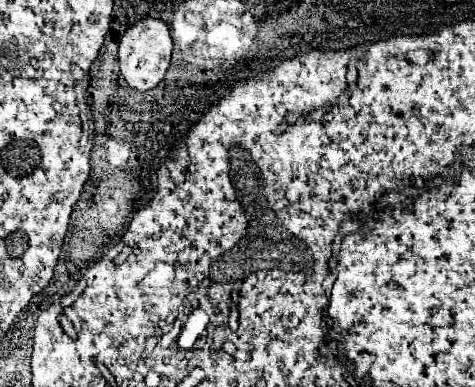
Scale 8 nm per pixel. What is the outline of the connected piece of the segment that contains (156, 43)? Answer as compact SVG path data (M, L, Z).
M144 18L142 24L130 26L120 38L120 72L128 86L138 92L148 91L159 84L170 66L173 42L170 30L160 18Z

